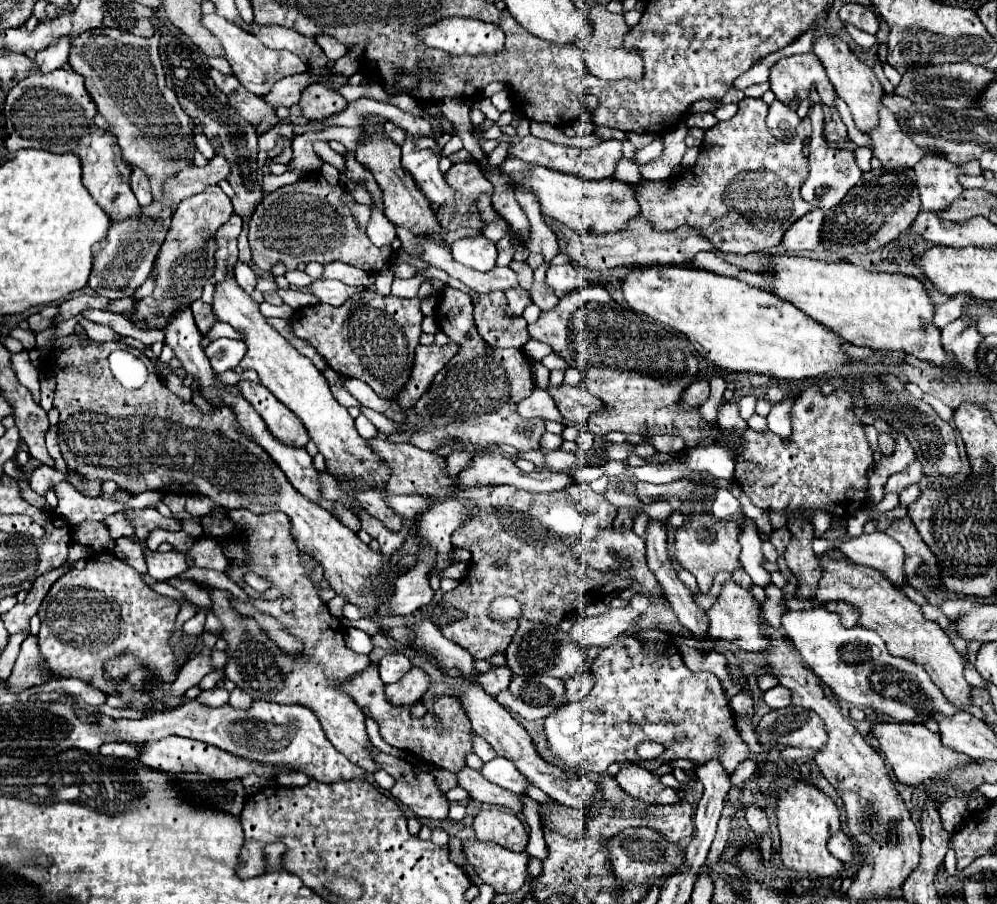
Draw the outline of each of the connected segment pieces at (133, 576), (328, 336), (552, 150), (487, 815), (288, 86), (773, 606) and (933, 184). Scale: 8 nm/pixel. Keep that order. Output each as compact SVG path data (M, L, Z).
M111 551L93 553L87 561L87 565L81 571L67 571L61 575L49 593L45 595L37 615L41 619L41 631L39 631L39 647L41 655L47 661L53 675L61 677L77 677L83 683L103 691L105 695L115 695L119 687L119 679L107 677L105 665L121 655L121 653L133 653L139 663L147 669L145 681L175 681L175 653L169 647L169 637L175 629L175 617L179 613L179 603L171 597L155 593L145 581L143 575L137 573L133 567L129 567L125 561L117 559Z
M363 287L339 307L307 307L293 319L297 337L307 339L327 365L345 377L365 381L377 395L395 399L405 391L411 377L415 349L421 331L421 299L401 299L395 295L379 295L375 287Z
M527 135L519 143L509 147L509 155L515 155L515 157L527 161L527 163L541 165L541 167L547 167L551 171L559 171L559 173L565 173L565 175L575 175L575 177L581 177L581 179L603 179L603 177L613 177L615 165L619 161L619 157L623 155L621 147L623 147L623 143L619 143L619 141L603 141L595 149L585 149L583 151L579 147L573 147L573 145L557 145L557 143Z
M483 807L473 819L475 835L483 841L493 841L511 851L525 851L529 835L517 815L499 807Z
M301 73L301 75L293 75L293 77L287 77L287 79L281 79L273 85L273 89L263 95L263 101L269 103L275 111L277 107L285 105L285 107L291 107L299 101L299 95L303 91L303 87L307 87L309 83L313 81L319 81L321 77L311 77L309 73Z
M767 588L765 589L765 594L767 595L767 601L761 607L763 617L766 619L769 625L775 629L780 638L792 643L791 639L789 639L789 636L781 627L781 617L785 610L777 610L778 606L781 604L784 594L782 591L781 594L767 594Z
M925 155L921 161L915 163L913 171L917 175L921 205L929 211L941 211L963 193L957 175L981 175L981 165L979 161L953 165L943 157Z

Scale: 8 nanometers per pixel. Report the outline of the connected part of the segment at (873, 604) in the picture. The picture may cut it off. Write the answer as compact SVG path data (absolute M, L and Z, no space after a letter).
M827 549L825 553L817 555L819 567L821 567L821 579L817 583L815 599L819 603L845 601L857 607L859 609L857 625L877 631L881 639L885 639L891 655L909 659L913 663L921 663L929 673L931 681L943 691L943 695L951 705L969 709L973 705L971 703L973 685L969 685L963 675L967 655L959 653L951 643L951 637L941 629L941 625L925 619L925 615L921 613L921 607L913 603L907 595L903 595L897 587L893 587L891 581L883 579L879 571L871 571L869 567L857 565L849 559L833 559L831 557L833 551L835 549Z

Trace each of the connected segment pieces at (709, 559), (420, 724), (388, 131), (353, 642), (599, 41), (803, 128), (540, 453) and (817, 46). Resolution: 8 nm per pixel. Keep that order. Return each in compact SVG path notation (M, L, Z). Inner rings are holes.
M693 501L693 509L687 515L685 523L675 529L675 561L691 571L697 579L701 593L711 589L713 577L717 571L733 571L739 567L739 525L733 521L717 521L699 501Z
M375 663L371 667L367 667L367 671L363 671L363 675L355 675L355 679L351 679L351 683L343 683L341 687L353 699L357 699L359 707L363 707L379 723L381 737L389 745L393 745L401 751L411 751L411 753L423 757L425 761L429 761L437 767L449 769L453 773L455 773L455 767L463 767L465 753L471 751L471 723L467 723L467 715L463 715L463 707L459 707L459 703L455 703L455 699L451 699L447 695L439 695L433 701L425 703L427 715L423 719L411 719L409 707L391 707L387 703L387 699L383 695L385 683L379 679L379 671L377 671ZM435 715L443 721L441 733L435 731L435 719L433 719Z
M383 123L383 133L385 133L395 145L403 143L403 135L405 135L405 131L399 129L399 127L395 127L393 123Z
M347 629L347 639L345 639L347 647L357 651L357 653L371 653L373 643L371 643L371 635L361 631L361 629Z
M593 5L589 9L589 21L593 25L593 31L587 39L581 39L577 47L583 53L583 59L587 63L587 69L591 75L603 79L603 81L617 81L617 79L639 79L643 75L643 61L635 51L627 51L623 47L623 35L627 33L627 25L623 21L623 15L611 13L605 9L605 5Z
M745 97L739 101L739 111L729 121L719 121L716 125L704 131L704 139L700 146L699 159L695 165L677 173L665 181L649 181L641 179L637 185L631 185L641 207L641 217L645 217L651 227L657 231L675 231L681 225L701 229L701 235L723 253L747 255L747 253L763 253L775 249L787 229L811 211L807 203L799 197L799 189L807 177L807 159L803 157L803 139L811 135L811 121L803 119L797 137L791 143L781 143L769 135L767 123L767 105L763 99Z
M537 449L537 451L529 451L529 453L519 453L519 457L533 461L537 469L545 469L545 451L543 451L543 449Z
M821 35L821 37L817 37L813 41L813 49L811 51L819 57L819 61L823 61L823 67L825 67L825 71L827 71L827 75L829 75L833 87L835 87L837 97L841 97L849 105L857 129L859 131L873 129L877 125L877 111L881 107L879 99L883 95L883 87L877 81L877 77L871 71L871 67L867 63L863 63L851 51L851 47L843 39L835 37L835 35Z

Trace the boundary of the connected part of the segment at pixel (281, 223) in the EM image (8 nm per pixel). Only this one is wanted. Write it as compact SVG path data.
M319 175L267 193L249 221L249 245L253 263L263 271L271 271L277 263L295 269L297 263L317 261L325 265L341 261L367 273L377 273L393 255L391 247L375 247L369 237L355 227L355 219L347 215L339 191Z

